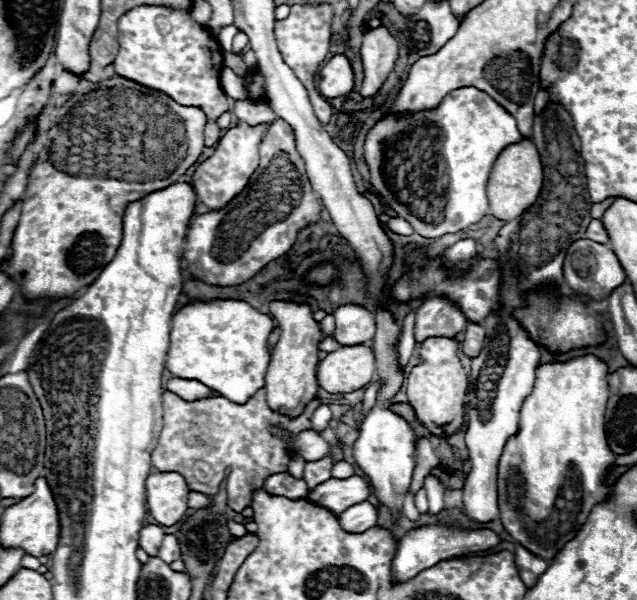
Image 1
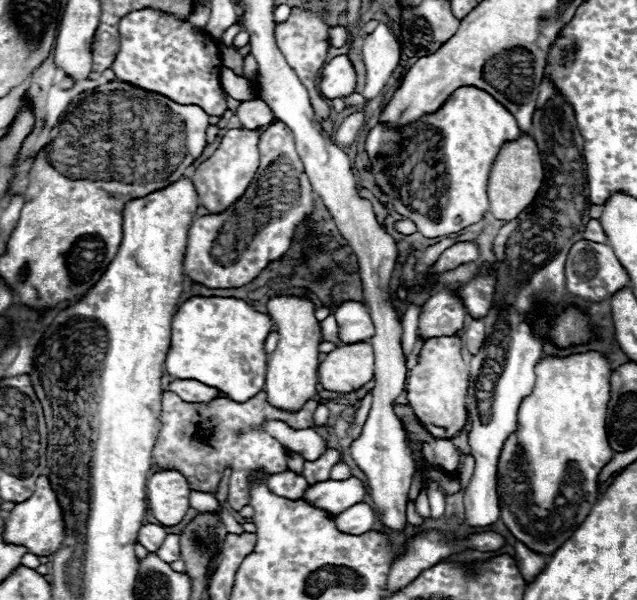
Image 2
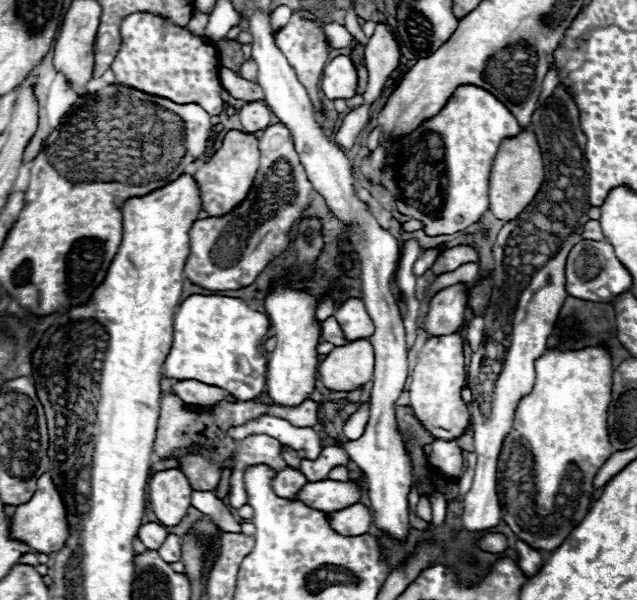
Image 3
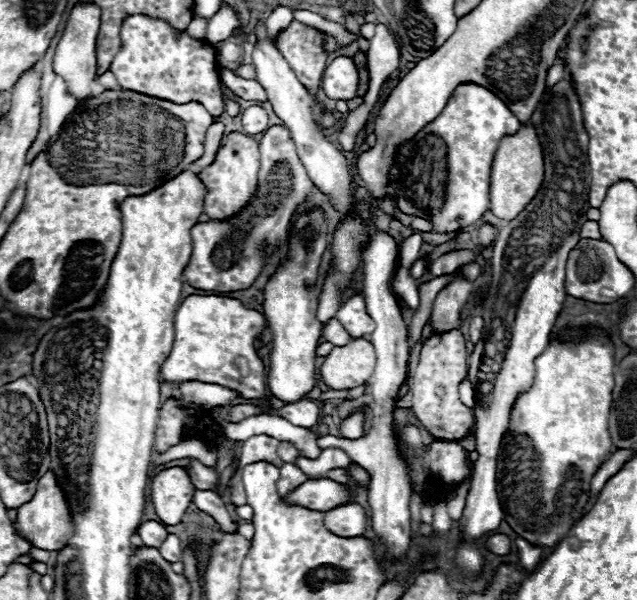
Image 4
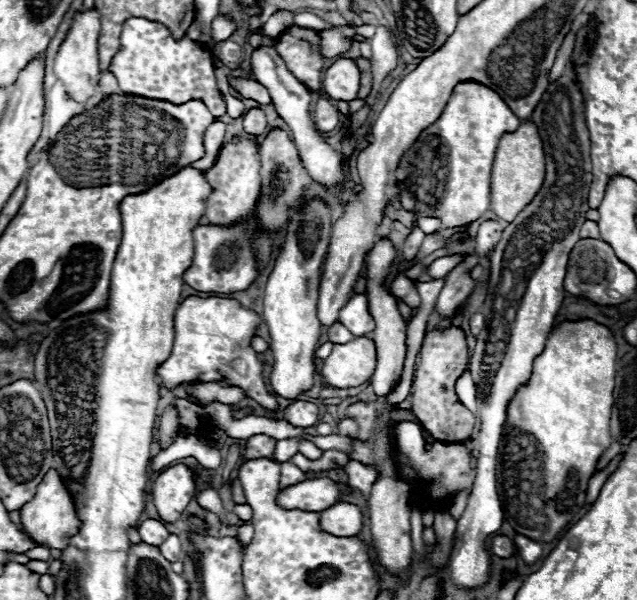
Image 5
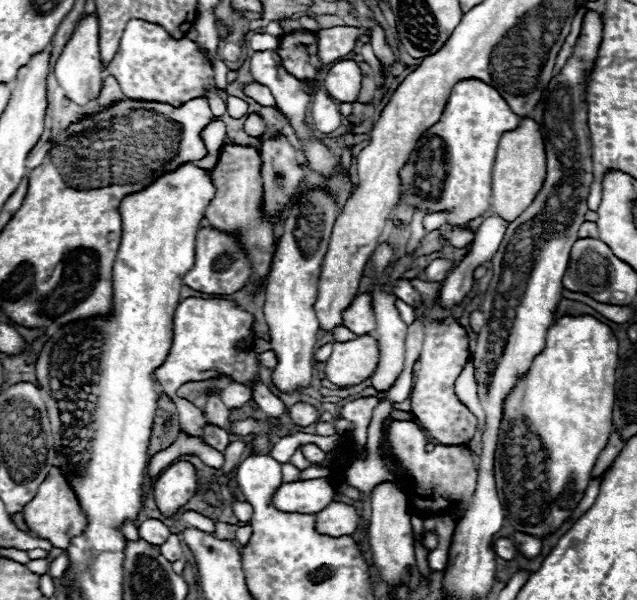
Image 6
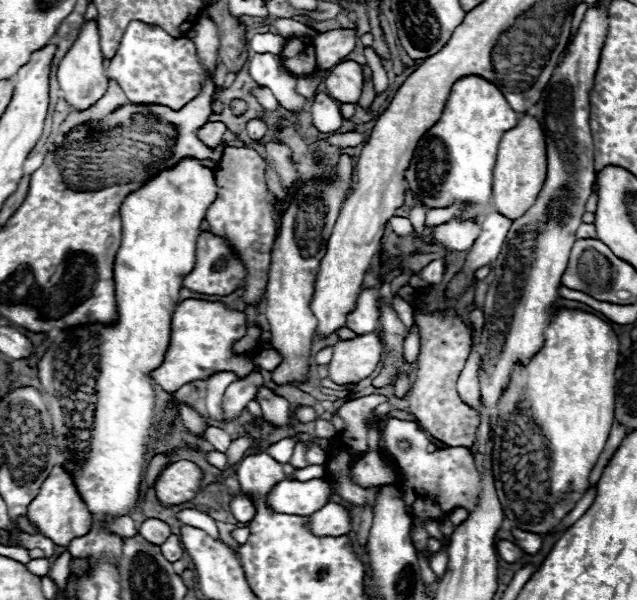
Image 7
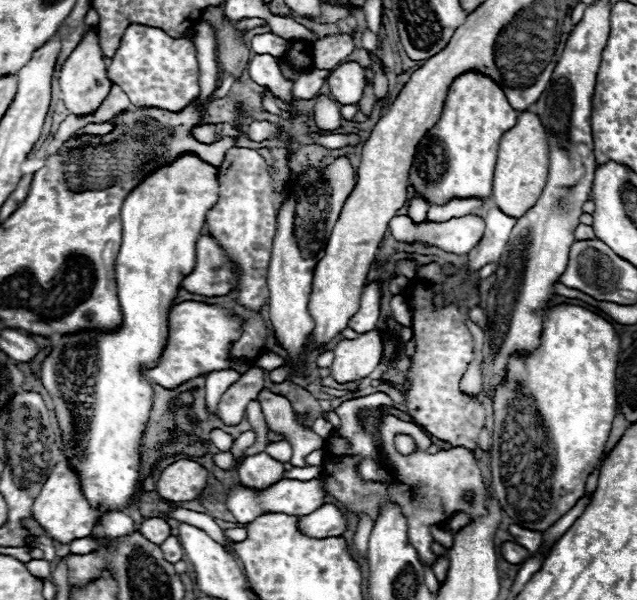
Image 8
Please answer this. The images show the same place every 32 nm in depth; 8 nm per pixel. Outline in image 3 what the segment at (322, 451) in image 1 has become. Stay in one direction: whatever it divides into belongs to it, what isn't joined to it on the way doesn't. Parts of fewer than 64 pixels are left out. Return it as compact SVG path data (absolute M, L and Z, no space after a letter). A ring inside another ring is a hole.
M262 416L260 420L252 420L246 424L232 428L234 438L244 438L252 432L264 432L276 440L280 440L284 446L290 446L296 452L302 452L302 458L316 460L322 452L322 438L312 428L294 428L286 420Z

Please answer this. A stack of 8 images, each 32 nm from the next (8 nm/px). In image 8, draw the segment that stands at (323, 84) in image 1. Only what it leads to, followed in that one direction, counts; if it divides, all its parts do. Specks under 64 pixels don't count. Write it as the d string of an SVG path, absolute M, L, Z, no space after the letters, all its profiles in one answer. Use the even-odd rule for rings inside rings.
M344 62L338 64L330 76L326 78L326 84L330 88L330 96L340 104L358 104L362 98L366 76L364 68L356 62Z

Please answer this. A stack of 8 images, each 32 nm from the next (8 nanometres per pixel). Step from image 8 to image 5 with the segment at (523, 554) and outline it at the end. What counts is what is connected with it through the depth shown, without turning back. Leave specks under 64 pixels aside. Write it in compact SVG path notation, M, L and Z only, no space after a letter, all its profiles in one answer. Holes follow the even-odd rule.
M494 536L494 538L490 540L490 550L492 550L492 554L496 554L496 556L508 558L508 556L512 556L512 552L514 552L512 540L510 540L508 536Z

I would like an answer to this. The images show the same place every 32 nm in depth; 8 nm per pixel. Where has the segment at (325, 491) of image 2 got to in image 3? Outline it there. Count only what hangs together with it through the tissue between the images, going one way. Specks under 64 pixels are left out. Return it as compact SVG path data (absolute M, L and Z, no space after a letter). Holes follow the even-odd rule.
M320 480L316 484L306 484L296 500L322 512L338 512L342 508L356 504L360 496L362 488L358 480L348 480L348 482Z

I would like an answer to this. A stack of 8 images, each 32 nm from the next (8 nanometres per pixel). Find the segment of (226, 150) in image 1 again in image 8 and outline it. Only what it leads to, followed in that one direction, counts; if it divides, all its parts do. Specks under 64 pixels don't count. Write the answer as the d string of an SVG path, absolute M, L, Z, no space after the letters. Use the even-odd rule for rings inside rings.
M230 148L224 156L224 162L218 166L218 184L220 184L220 200L208 210L206 224L210 234L224 246L228 258L242 268L240 284L238 284L238 302L252 310L252 316L244 322L244 334L240 340L232 344L230 354L234 358L256 360L266 348L266 334L268 328L262 322L260 308L268 302L268 288L266 288L266 272L270 264L270 250L272 240L276 234L276 216L278 204L272 200L274 192L270 188L268 178L268 164L266 160L250 150L250 148Z

